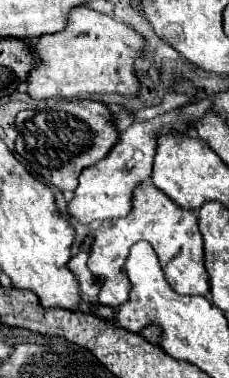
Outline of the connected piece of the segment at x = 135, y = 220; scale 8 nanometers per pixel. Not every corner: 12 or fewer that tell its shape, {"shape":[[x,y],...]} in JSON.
{"shape":[[140,184],[126,218],[94,232],[100,302],[129,298],[130,246],[152,244],[178,294],[206,294],[196,214]]}

